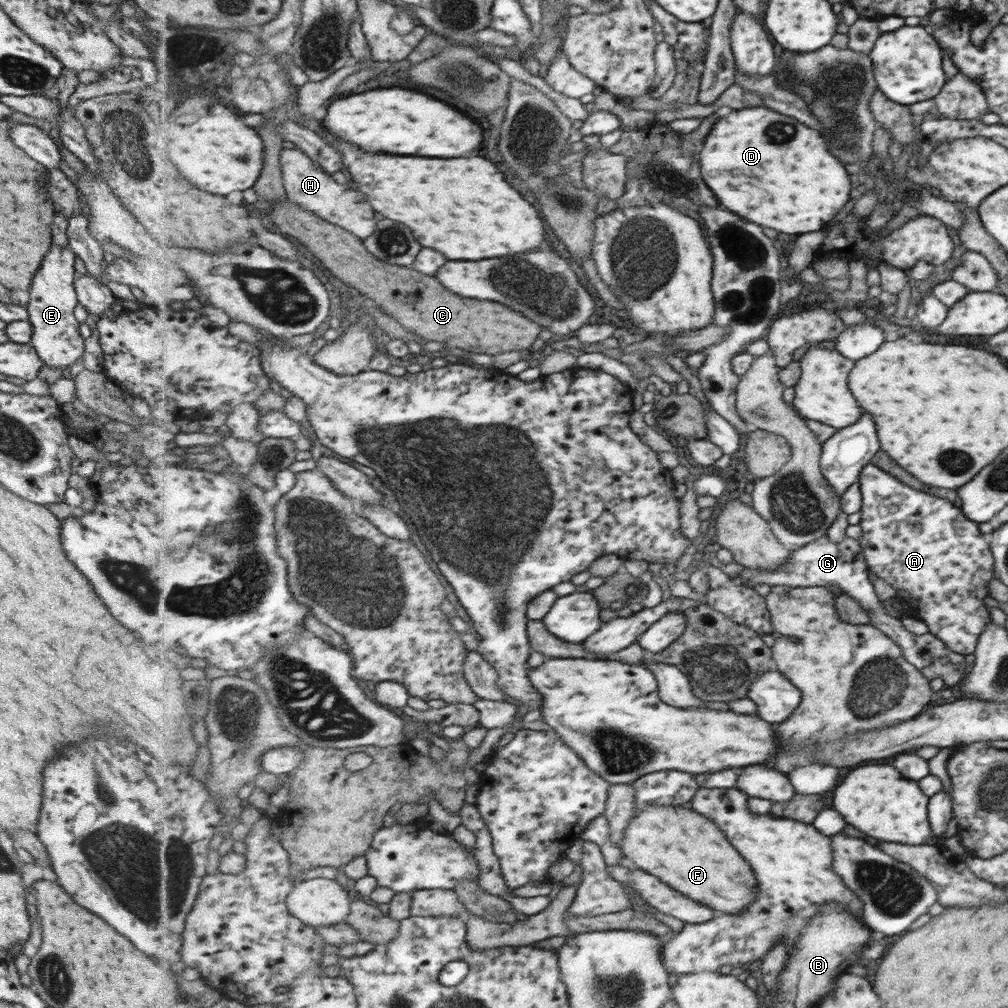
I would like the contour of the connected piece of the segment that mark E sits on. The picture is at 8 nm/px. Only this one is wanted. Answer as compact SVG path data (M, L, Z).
M51 246L39 270L32 276L27 290L29 298L26 308L32 329L29 344L41 359L43 366L60 370L67 366L77 367L83 354L84 339L79 335L78 323L72 314L73 308L78 304L73 286L73 260L75 255L71 249Z

